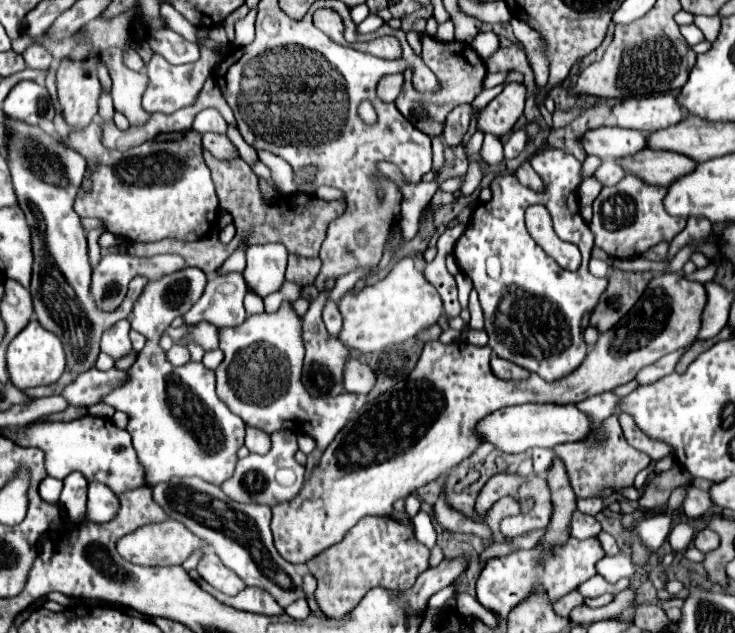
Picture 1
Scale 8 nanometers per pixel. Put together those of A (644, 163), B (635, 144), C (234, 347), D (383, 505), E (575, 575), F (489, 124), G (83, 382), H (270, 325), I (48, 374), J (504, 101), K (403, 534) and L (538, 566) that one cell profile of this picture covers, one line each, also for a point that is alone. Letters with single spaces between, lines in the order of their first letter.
A
B
C H
D
E L
F J
G
I
K

